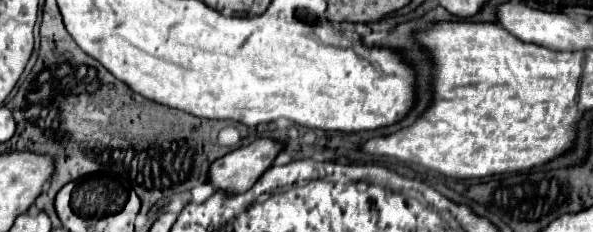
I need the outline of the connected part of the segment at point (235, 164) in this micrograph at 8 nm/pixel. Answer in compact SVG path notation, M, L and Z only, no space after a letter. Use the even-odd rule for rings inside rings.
M257 138L247 146L241 146L215 160L209 172L209 180L217 186L217 190L235 194L247 192L273 164L279 152L283 152L283 148L283 140Z

